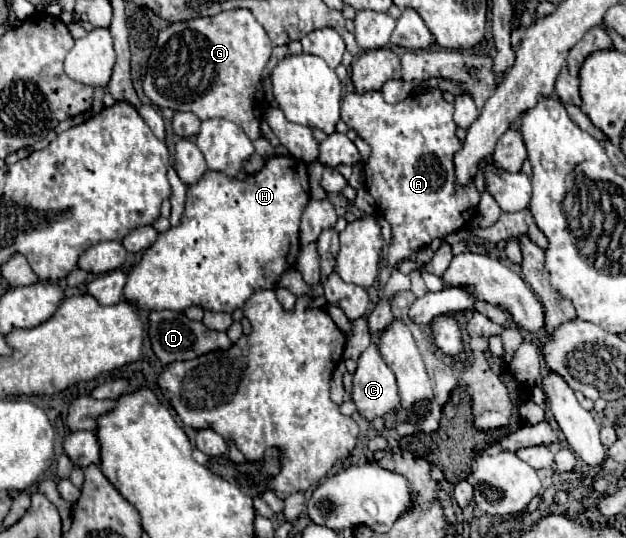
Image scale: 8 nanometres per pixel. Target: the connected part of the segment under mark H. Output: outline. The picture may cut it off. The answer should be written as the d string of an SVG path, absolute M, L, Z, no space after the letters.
M267 156L265 158L265 166L263 170L237 180L237 176L229 176L229 174L215 174L213 170L207 170L203 174L203 178L195 184L195 186L187 186L187 200L185 200L185 210L181 216L181 222L177 226L171 226L169 230L161 232L157 236L157 240L145 250L141 262L129 272L129 280L125 284L123 290L123 298L129 300L131 304L145 308L145 310L173 310L173 312L183 312L189 306L201 306L203 310L211 310L211 312L227 312L231 314L237 308L243 308L245 302L251 298L253 292L257 290L273 290L277 288L277 282L281 280L281 276L289 270L295 268L297 264L297 256L299 256L299 220L301 214L305 210L309 202L309 174L307 174L307 164L295 156Z

